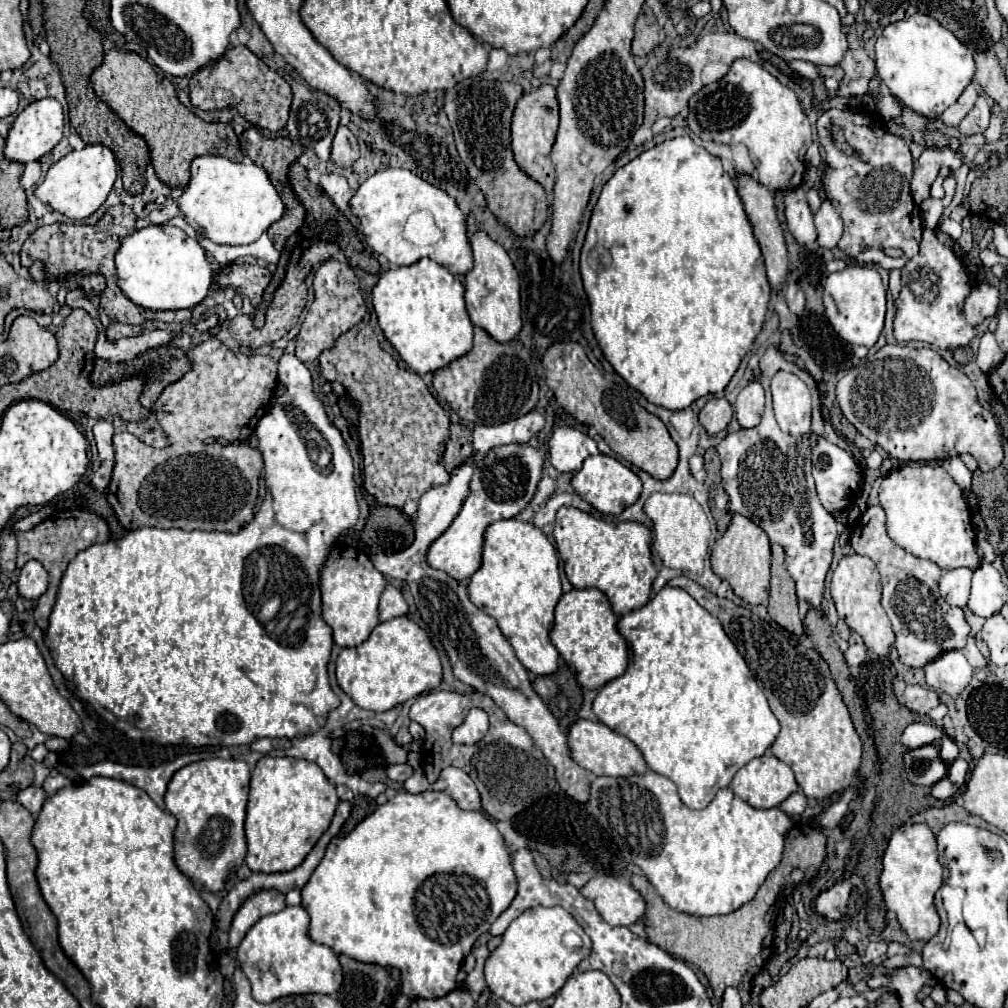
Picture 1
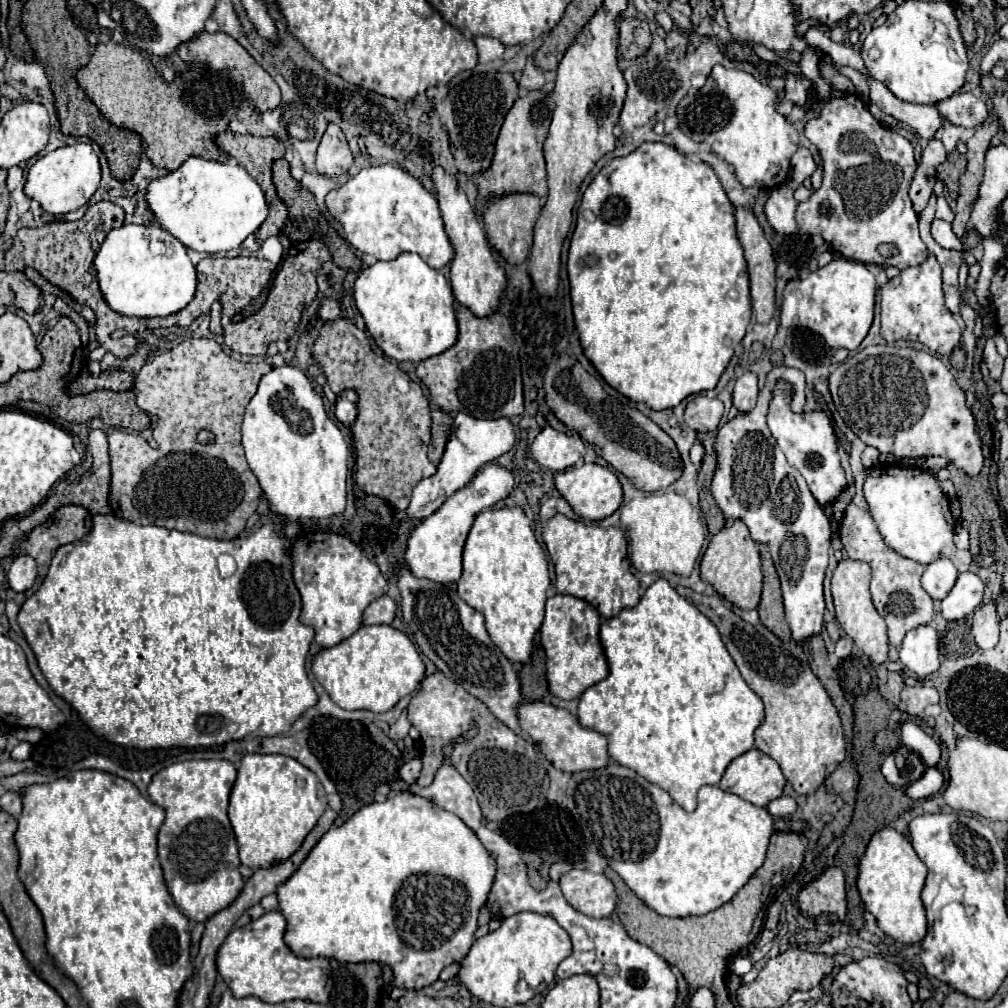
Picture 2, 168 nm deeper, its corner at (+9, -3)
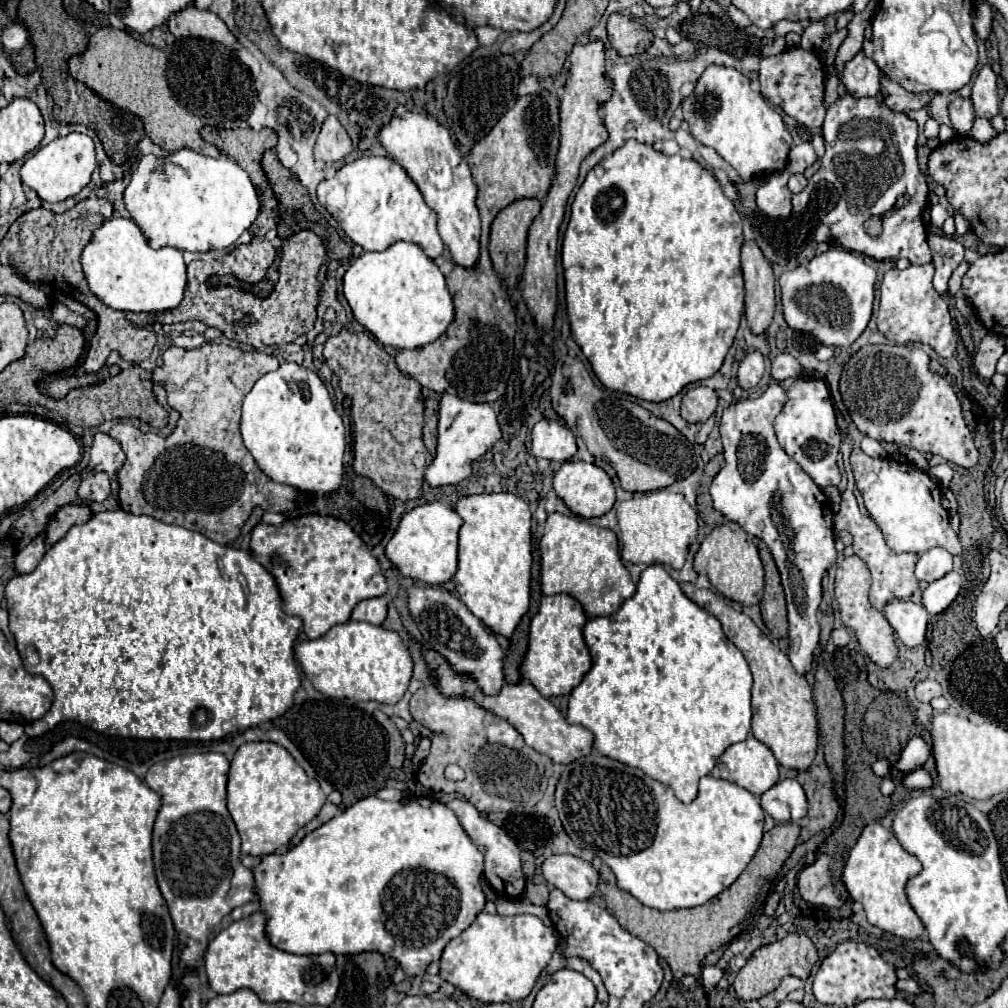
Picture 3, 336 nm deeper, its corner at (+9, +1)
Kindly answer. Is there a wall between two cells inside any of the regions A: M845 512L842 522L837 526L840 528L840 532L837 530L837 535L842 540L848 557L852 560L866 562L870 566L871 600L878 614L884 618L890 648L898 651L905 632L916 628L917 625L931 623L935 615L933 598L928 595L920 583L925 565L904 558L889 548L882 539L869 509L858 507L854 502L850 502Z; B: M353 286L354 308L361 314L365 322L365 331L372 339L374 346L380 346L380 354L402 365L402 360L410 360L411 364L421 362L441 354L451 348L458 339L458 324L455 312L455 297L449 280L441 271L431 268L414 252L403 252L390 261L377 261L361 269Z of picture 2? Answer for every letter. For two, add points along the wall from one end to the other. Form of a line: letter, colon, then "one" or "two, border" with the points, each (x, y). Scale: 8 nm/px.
A: one
B: one

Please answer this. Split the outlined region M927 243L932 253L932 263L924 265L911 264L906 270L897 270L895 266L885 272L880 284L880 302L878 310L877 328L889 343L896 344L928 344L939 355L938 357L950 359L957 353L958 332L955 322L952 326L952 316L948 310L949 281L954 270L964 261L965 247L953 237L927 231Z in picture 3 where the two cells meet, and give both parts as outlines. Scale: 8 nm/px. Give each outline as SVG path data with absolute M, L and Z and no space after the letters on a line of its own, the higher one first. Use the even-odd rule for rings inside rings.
M927 231L927 243L935 268L932 285L940 295L948 297L950 277L964 261L965 247L953 237L931 231Z
M911 264L906 270L897 270L895 266L885 272L880 284L880 302L877 328L889 343L928 344L939 355L950 359L957 353L958 332L955 322L946 304L946 296L936 292L932 282L935 273L934 264Z

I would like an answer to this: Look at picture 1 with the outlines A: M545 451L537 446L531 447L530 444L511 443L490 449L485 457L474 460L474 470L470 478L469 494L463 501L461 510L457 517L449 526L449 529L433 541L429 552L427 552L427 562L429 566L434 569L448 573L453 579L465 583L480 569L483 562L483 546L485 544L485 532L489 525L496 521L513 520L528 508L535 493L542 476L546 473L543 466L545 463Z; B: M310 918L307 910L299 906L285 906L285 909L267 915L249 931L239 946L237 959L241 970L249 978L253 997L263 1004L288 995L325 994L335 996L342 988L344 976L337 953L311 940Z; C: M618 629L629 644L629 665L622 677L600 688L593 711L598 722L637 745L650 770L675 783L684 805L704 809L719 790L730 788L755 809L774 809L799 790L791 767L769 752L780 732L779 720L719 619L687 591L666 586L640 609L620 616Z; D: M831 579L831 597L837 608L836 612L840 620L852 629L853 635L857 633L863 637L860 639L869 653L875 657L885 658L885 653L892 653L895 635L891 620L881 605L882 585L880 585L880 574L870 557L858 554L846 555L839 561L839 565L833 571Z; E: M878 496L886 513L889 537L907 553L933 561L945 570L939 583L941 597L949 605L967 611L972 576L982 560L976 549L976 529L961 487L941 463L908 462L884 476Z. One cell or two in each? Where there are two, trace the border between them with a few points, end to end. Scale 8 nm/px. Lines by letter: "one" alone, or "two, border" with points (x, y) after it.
A: one
B: one
C: two, border (768, 751), (749, 760), (732, 777), (727, 785), (728, 787)
D: one
E: two, border (973, 570), (960, 566), (945, 571)

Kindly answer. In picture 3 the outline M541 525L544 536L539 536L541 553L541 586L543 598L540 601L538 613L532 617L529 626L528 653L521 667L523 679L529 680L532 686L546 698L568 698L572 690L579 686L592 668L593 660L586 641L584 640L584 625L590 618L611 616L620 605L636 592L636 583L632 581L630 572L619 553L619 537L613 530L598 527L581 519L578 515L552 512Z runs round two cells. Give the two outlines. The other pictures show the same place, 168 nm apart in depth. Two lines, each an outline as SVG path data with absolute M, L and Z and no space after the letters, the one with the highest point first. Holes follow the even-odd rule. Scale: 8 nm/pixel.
M552 512L547 515L547 520L541 525L541 528L544 527L544 536L539 536L538 542L541 553L543 595L569 594L582 604L589 618L615 614L620 605L632 598L636 592L636 583L632 581L630 572L620 560L618 534L613 530L592 525L588 520L581 519L578 515L560 514L560 512Z
M563 593L550 596L543 595L538 613L530 621L528 653L526 653L521 667L523 679L529 680L542 696L549 699L551 696L568 698L572 690L582 683L584 676L592 668L592 656L583 636L584 625L588 623L589 619L582 604L573 596Z

